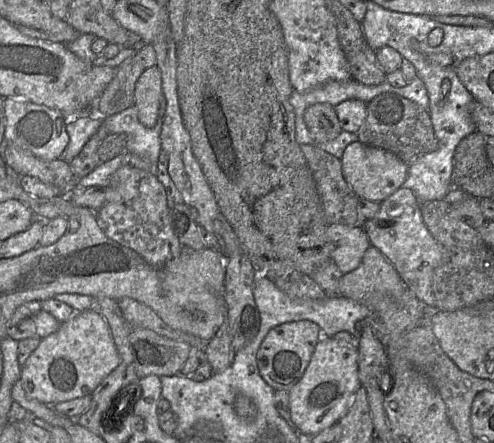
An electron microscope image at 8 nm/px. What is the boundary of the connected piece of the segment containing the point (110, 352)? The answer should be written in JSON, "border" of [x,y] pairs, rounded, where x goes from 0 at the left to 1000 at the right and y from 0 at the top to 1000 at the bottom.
{"border":[[[192,700],[154,704],[119,743],[83,767],[77,786],[43,831],[43,865],[55,892],[79,907],[113,912],[188,889],[200,867],[239,828],[243,806],[213,720]]]}

